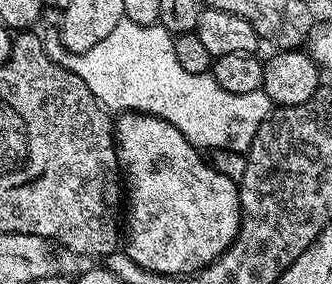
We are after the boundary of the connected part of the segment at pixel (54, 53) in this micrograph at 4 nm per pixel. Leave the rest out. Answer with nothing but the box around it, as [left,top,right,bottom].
[45,18,273,152]

